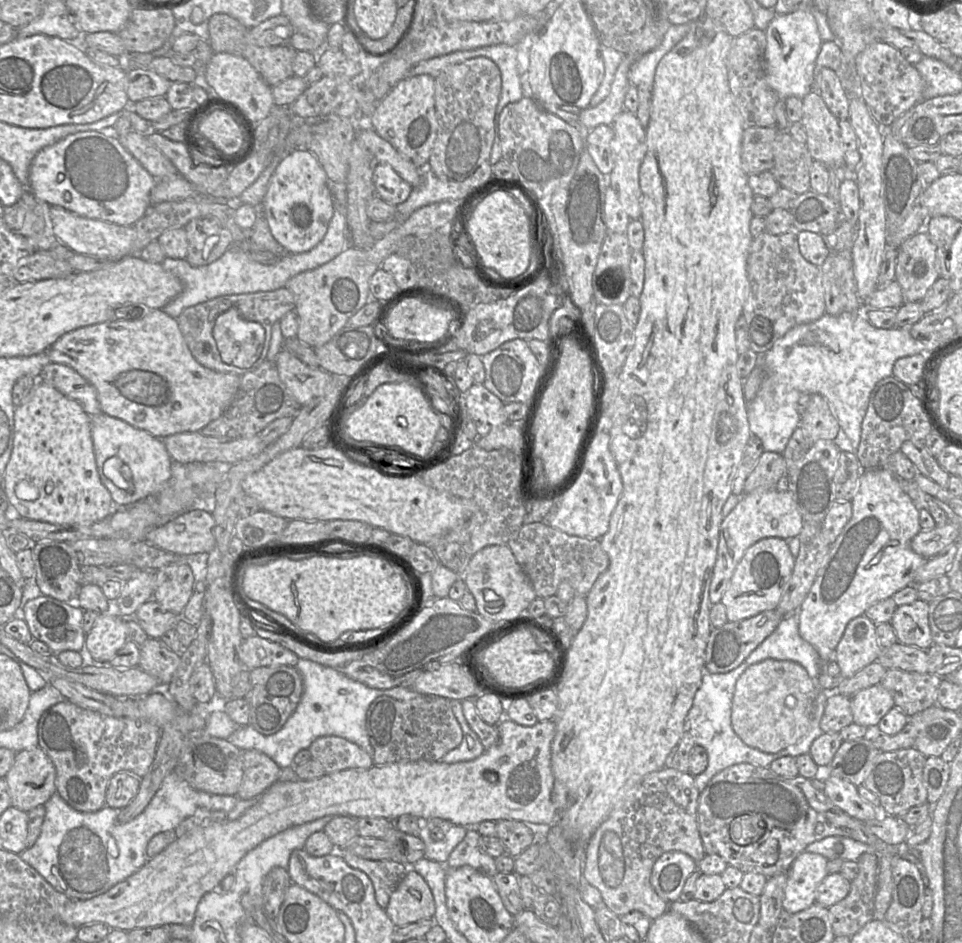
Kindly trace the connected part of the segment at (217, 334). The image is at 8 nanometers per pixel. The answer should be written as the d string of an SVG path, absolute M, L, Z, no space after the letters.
M236 308L216 317L213 338L222 360L231 367L244 370L244 374L257 369L266 359L262 351L265 341L263 326L243 319Z

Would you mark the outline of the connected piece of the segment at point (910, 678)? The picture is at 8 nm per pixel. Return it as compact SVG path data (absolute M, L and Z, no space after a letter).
M893 668L887 669L880 684L890 692L894 705L911 717L936 704L941 678L946 677Z

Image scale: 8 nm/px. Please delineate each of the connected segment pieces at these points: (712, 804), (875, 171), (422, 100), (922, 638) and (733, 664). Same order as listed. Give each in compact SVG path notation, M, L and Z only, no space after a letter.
M749 763L729 766L711 778L700 792L697 808L697 823L705 854L717 854L728 865L743 873L760 873L767 878L787 872L796 857L805 848L828 836L844 836L875 847L878 837L865 825L865 822L849 816L834 805L823 793L813 787L811 779L800 774L786 778L774 773L770 767Z
M851 95L849 97L848 121L857 136L860 153L860 162L855 172L860 208L857 236L851 248L851 253L857 293L861 301L864 302L877 288L883 253L887 245L886 210L882 199L883 129L872 118L862 95Z
M427 74L406 77L389 91L369 118L369 127L418 168L426 168L437 137L434 93L434 77Z
M919 598L911 604L898 606L890 621L896 633L898 642L928 650L933 644L928 615L929 603Z
M771 609L752 617L713 628L705 651L705 672L726 673L739 666L778 626L783 615Z

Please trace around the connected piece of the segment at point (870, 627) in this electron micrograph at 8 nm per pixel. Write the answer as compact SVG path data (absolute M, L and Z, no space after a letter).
M865 615L849 621L836 646L833 658L843 679L850 678L865 666L875 662L881 652L876 625Z

